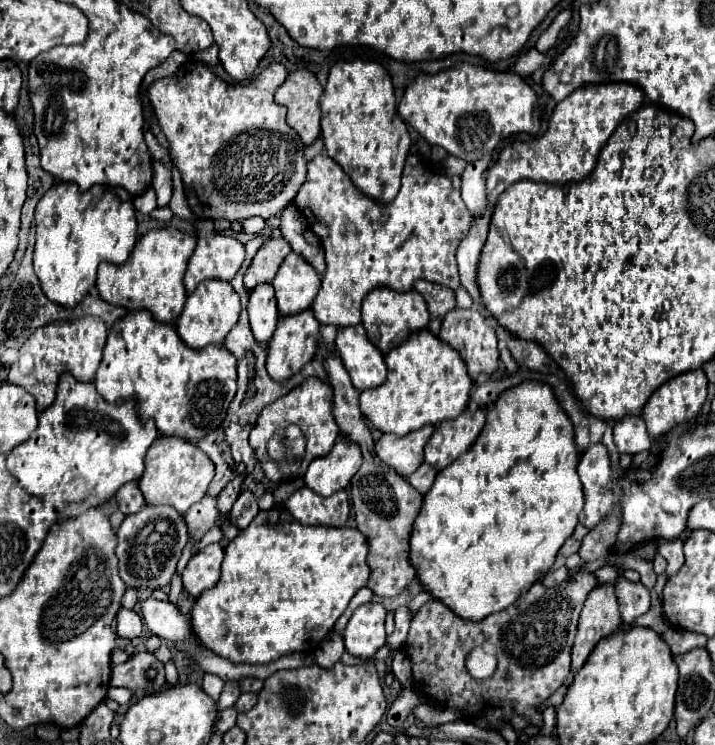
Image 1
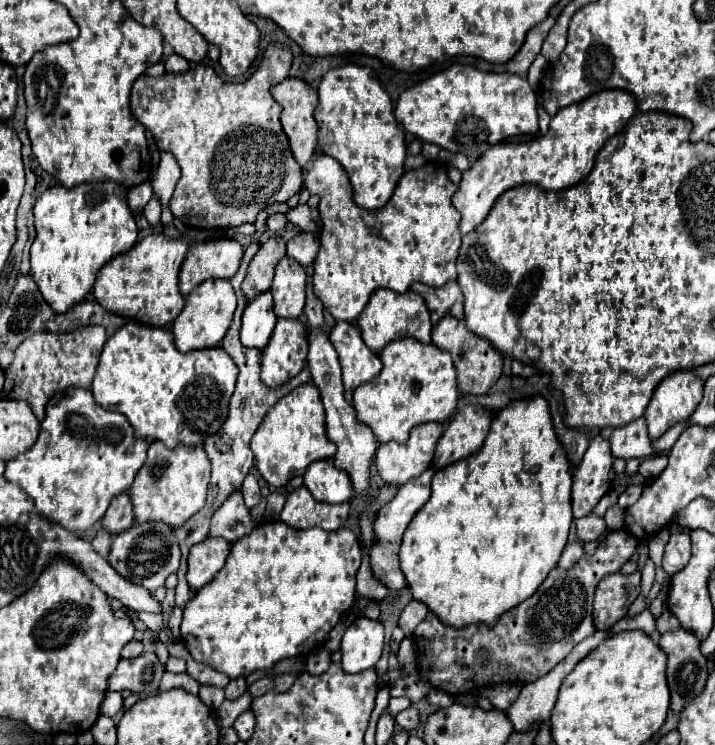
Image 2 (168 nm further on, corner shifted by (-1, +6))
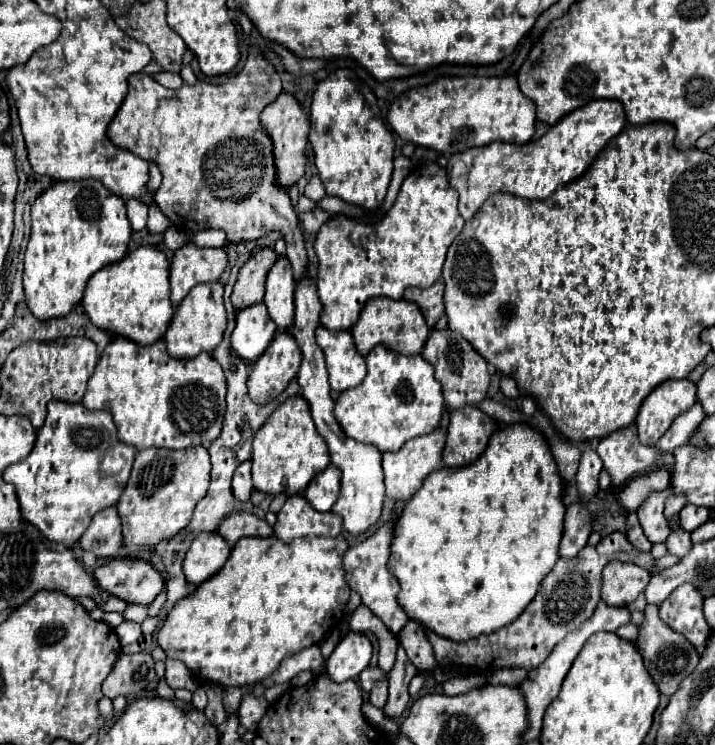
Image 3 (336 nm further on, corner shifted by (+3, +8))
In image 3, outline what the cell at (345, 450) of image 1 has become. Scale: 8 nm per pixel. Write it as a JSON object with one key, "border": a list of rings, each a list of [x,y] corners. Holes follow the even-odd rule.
{"border":[[[329,465],[319,475],[315,475],[315,479],[311,479],[311,483],[303,491],[303,497],[311,503],[313,509],[329,511],[335,499],[339,497],[339,483],[341,483],[339,471],[335,469],[335,465]]]}

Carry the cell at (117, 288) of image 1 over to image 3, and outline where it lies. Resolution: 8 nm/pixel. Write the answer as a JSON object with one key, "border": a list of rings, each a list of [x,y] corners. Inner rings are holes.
{"border":[[[155,245],[137,247],[119,263],[99,269],[89,279],[83,295],[83,307],[87,317],[105,331],[115,331],[139,345],[159,341],[173,317],[173,305],[169,299],[169,259]]]}

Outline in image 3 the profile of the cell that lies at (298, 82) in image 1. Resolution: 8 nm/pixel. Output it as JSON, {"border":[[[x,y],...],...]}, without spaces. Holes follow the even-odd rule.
{"border":[[[281,91],[279,97],[269,103],[261,113],[263,125],[275,143],[275,167],[279,171],[279,185],[289,187],[305,173],[305,149],[309,135],[309,117],[303,111],[301,103],[287,91]]]}

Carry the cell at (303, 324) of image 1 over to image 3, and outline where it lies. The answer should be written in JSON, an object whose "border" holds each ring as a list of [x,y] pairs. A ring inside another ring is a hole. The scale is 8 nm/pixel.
{"border":[[[277,331],[271,345],[255,361],[249,375],[249,393],[257,403],[273,401],[297,375],[303,353],[287,331]]]}

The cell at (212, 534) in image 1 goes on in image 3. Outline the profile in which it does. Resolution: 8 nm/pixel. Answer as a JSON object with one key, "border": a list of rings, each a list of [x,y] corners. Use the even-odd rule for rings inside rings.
{"border":[[[237,511],[235,515],[227,515],[221,521],[217,533],[233,547],[241,537],[269,537],[273,533],[273,527],[253,513]]]}

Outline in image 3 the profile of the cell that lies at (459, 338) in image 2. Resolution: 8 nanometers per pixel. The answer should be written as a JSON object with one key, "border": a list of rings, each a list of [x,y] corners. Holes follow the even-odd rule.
{"border":[[[431,329],[421,355],[433,363],[435,377],[443,387],[443,397],[447,407],[459,409],[465,405],[475,405],[487,397],[487,387],[491,381],[489,363],[459,333],[451,329]]]}

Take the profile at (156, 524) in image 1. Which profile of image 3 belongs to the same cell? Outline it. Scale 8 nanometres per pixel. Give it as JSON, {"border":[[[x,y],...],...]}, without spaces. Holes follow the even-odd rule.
{"border":[[[115,557],[93,569],[103,591],[129,603],[151,603],[165,585],[155,565],[141,557]]]}

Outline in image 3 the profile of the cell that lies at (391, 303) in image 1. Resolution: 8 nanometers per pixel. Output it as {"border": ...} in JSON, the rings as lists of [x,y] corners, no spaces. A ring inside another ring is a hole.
{"border":[[[375,297],[371,301],[367,301],[367,305],[361,311],[359,321],[351,327],[351,335],[355,339],[355,347],[357,351],[361,351],[361,355],[367,355],[373,347],[377,345],[387,345],[391,349],[395,349],[397,353],[421,353],[423,351],[423,343],[427,341],[429,335],[429,327],[423,319],[423,313],[419,311],[417,303],[413,301],[405,301],[405,299],[389,299],[389,297]]]}

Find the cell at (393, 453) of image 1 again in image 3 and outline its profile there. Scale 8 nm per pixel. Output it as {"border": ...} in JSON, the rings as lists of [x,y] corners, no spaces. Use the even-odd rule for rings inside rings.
{"border":[[[435,429],[435,431],[431,431],[431,435],[421,435],[421,437],[409,439],[399,451],[383,453],[383,473],[385,473],[385,487],[387,487],[385,495],[395,501],[409,501],[419,491],[425,477],[431,471],[443,467],[439,463],[439,451],[443,451],[443,443],[445,443],[445,431]]]}

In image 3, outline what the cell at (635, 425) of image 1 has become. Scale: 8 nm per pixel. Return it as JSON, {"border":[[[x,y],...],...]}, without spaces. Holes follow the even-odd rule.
{"border":[[[629,425],[603,437],[597,445],[603,467],[609,471],[613,485],[623,485],[631,477],[647,473],[655,467],[673,469],[673,455],[659,453],[657,447],[643,445],[637,437],[637,427]]]}

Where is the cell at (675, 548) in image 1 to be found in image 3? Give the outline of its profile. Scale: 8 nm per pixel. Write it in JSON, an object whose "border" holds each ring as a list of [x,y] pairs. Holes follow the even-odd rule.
{"border":[[[675,529],[671,531],[671,535],[667,537],[665,545],[667,545],[667,551],[671,555],[677,555],[677,557],[685,557],[689,551],[691,551],[691,533],[687,533],[685,529]]]}

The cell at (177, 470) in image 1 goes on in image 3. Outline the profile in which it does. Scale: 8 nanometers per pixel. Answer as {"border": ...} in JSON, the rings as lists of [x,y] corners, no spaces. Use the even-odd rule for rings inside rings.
{"border":[[[151,447],[137,451],[129,483],[117,503],[129,555],[139,547],[153,547],[161,539],[171,539],[187,527],[197,501],[207,493],[209,471],[211,463],[205,447],[189,447],[183,451]]]}

